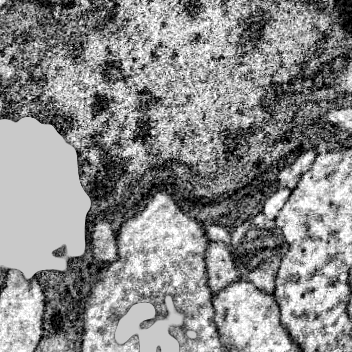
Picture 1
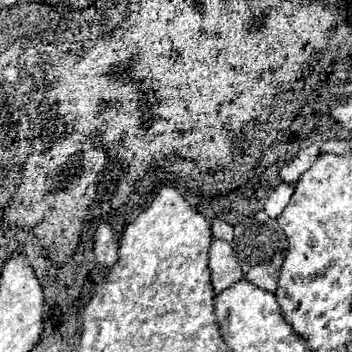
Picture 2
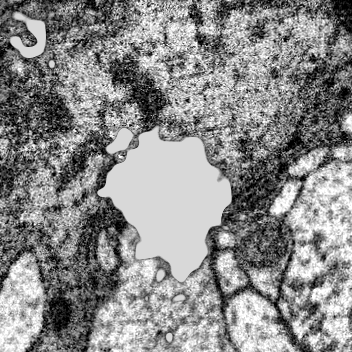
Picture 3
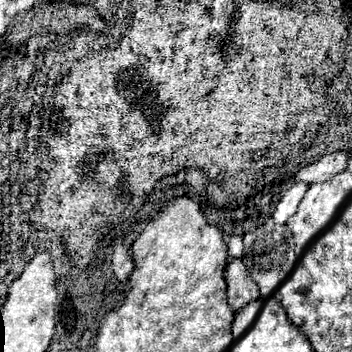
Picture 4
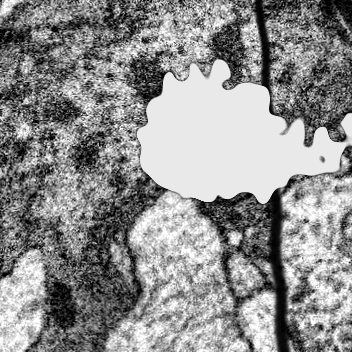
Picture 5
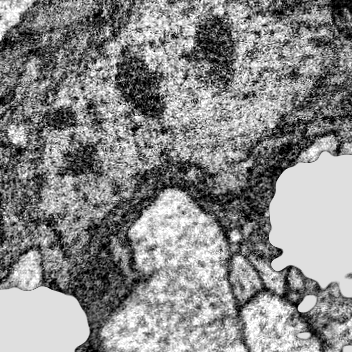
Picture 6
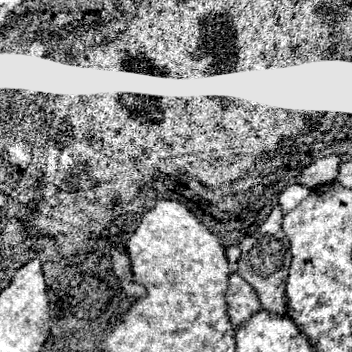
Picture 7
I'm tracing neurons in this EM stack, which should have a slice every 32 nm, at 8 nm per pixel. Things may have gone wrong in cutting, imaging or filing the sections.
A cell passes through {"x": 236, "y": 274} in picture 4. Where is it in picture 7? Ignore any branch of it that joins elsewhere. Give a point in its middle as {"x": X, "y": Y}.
{"x": 241, "y": 300}

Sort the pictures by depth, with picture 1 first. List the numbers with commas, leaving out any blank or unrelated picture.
1, 2, 3, 4, 5, 6, 7

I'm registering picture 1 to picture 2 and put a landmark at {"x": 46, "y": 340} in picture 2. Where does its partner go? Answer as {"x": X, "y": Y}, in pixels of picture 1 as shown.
{"x": 48, "y": 342}

